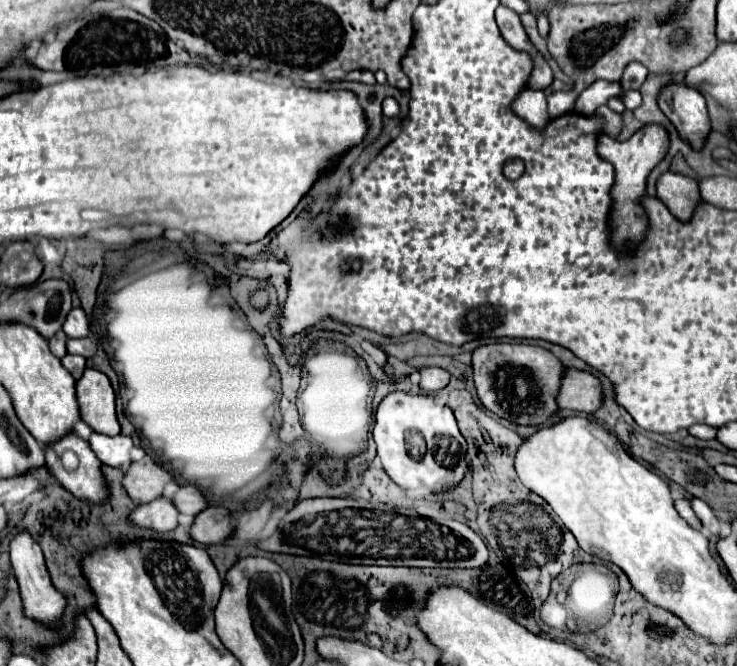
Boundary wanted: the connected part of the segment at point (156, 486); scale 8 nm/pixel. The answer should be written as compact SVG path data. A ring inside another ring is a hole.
M145 455L141 461L131 463L123 485L133 501L149 503L163 495L163 489L169 481L173 481L173 475L155 463L149 455Z

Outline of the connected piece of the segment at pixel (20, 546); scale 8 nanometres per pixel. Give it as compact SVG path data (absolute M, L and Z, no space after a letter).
M21 529L15 535L11 535L9 541L11 547L11 565L15 571L15 577L19 581L19 589L21 589L21 597L23 597L23 605L25 605L25 615L37 621L45 621L45 623L55 623L63 609L65 609L65 597L59 591L53 591L53 585L49 583L49 573L43 561L43 551L39 547L39 543L31 537L29 531Z

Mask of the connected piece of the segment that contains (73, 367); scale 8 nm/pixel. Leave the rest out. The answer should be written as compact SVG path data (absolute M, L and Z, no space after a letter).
M65 355L65 357L61 359L61 363L63 363L63 367L73 375L75 381L81 379L81 375L83 375L83 371L85 371L85 359L83 359L81 355Z

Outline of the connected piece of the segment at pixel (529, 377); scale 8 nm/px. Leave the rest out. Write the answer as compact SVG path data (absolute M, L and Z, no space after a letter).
M491 343L473 351L473 377L479 399L495 415L519 425L541 427L557 415L557 379L561 379L563 369L553 353L533 345Z

